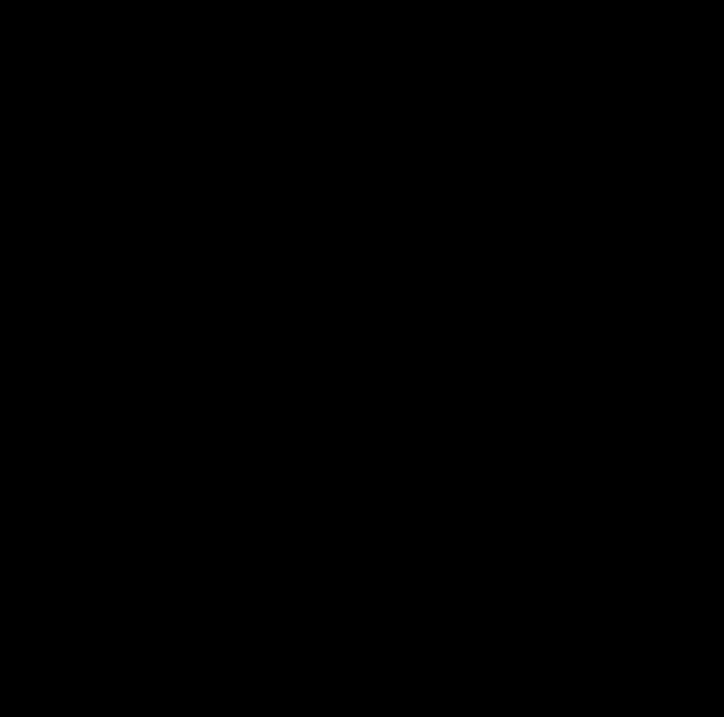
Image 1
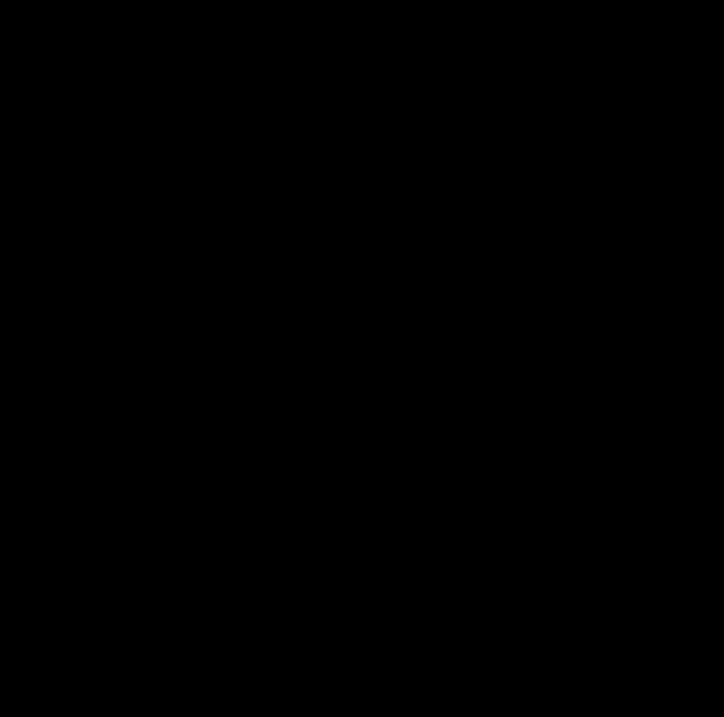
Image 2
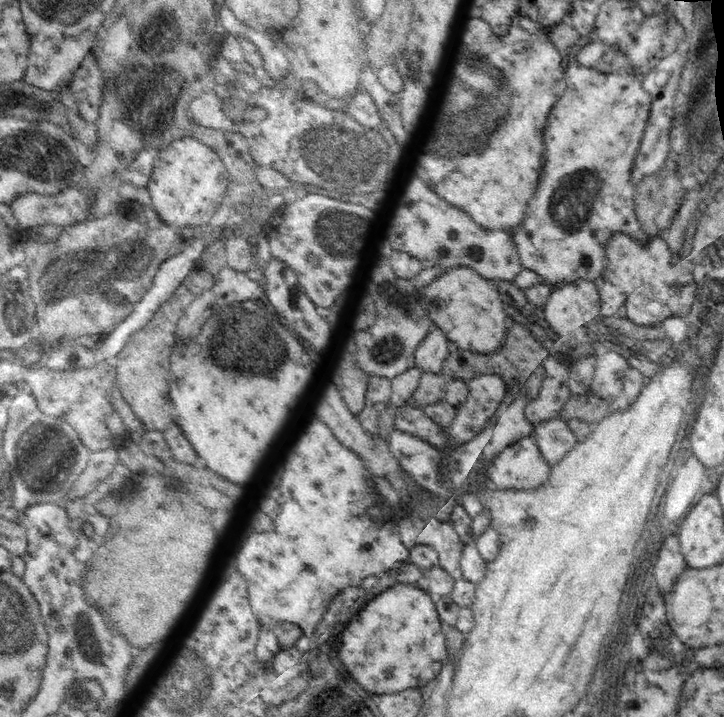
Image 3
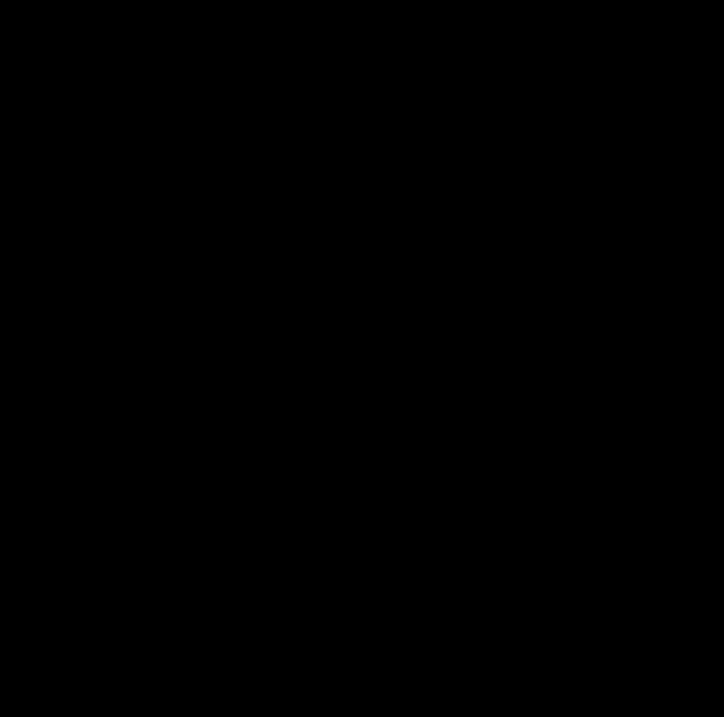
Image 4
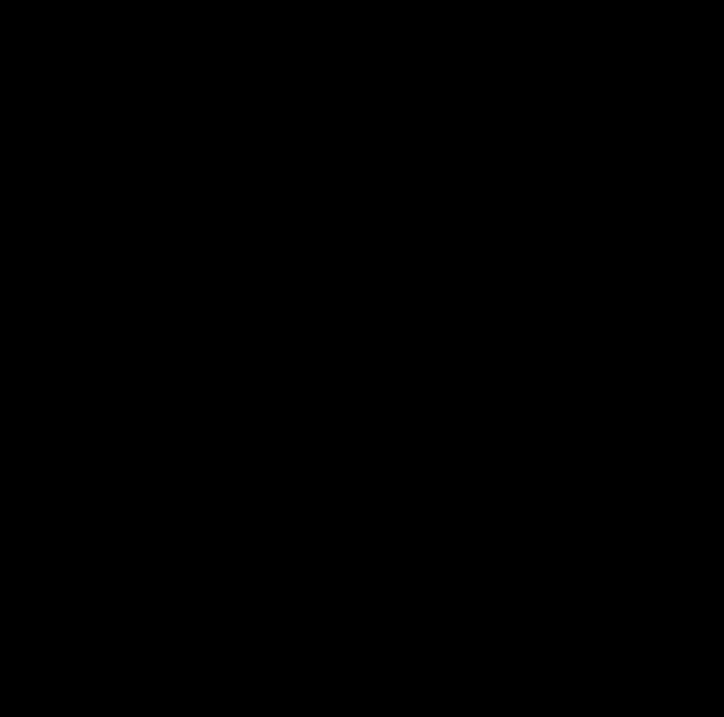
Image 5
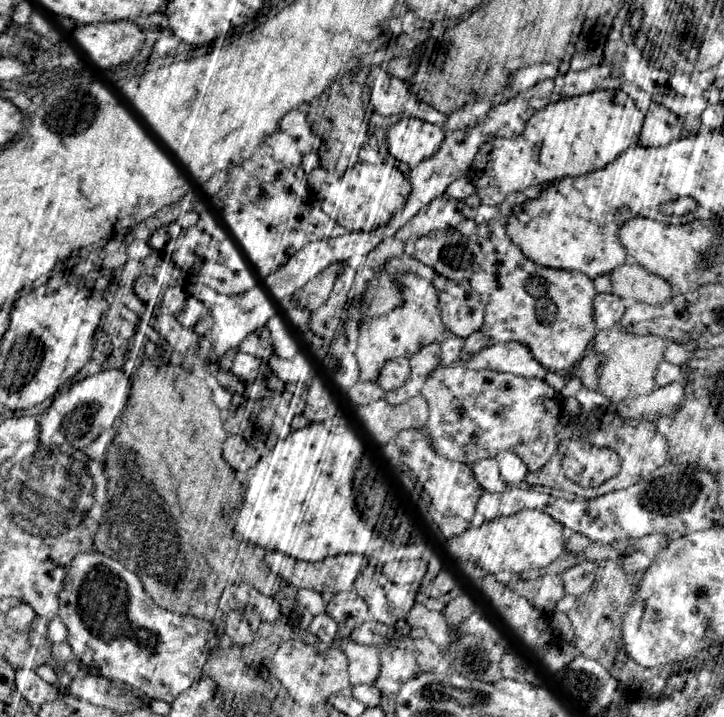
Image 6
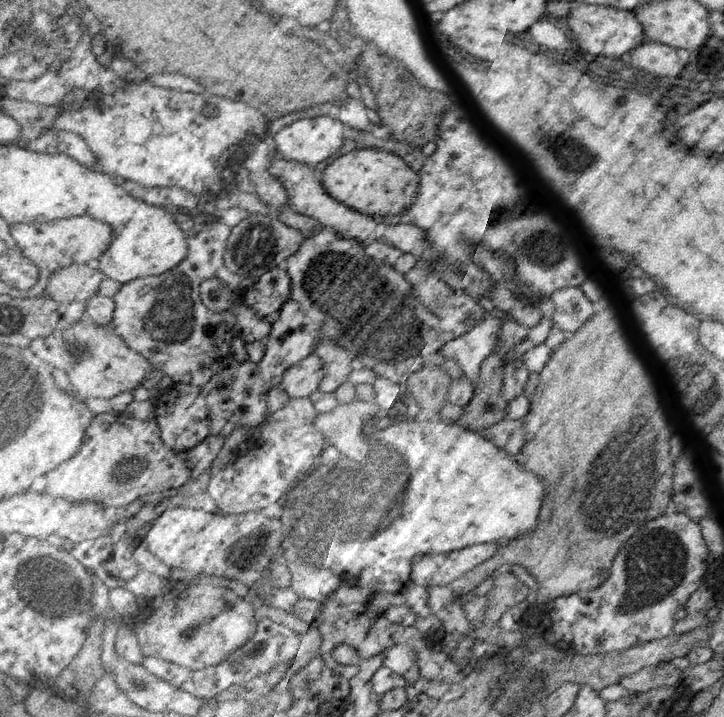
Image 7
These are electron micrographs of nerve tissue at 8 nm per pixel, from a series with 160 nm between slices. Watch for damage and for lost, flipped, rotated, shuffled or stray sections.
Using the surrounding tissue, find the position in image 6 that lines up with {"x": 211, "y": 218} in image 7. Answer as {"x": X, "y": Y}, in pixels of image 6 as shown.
{"x": 506, "y": 215}

